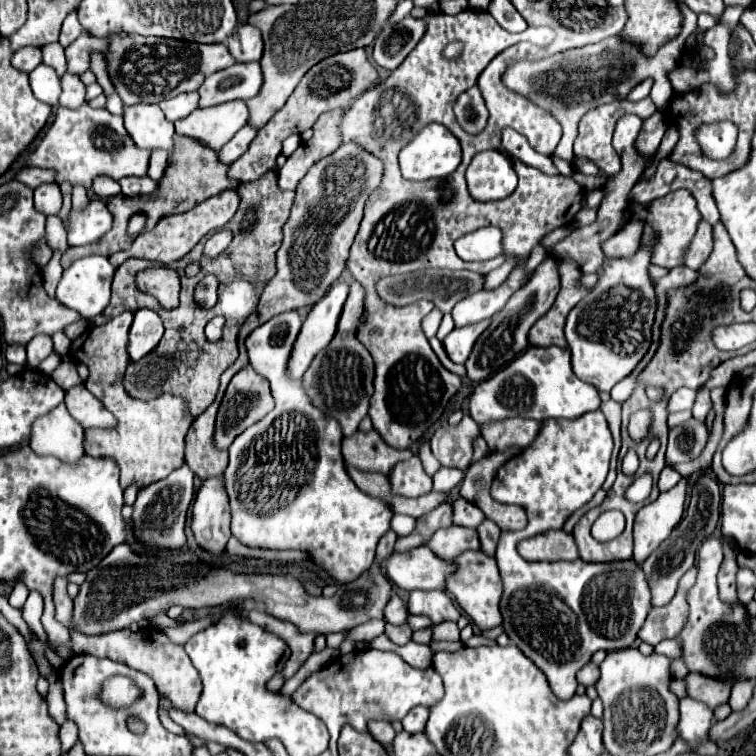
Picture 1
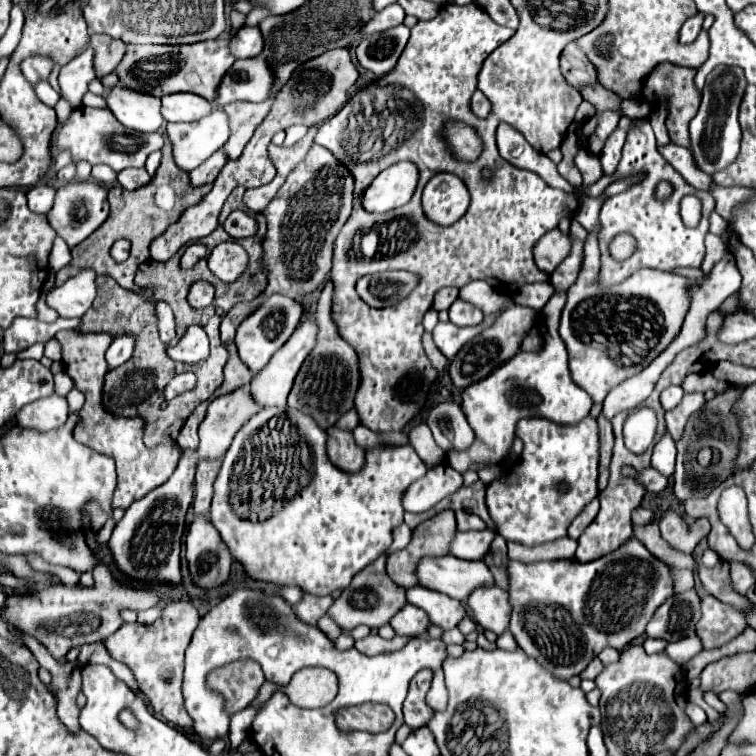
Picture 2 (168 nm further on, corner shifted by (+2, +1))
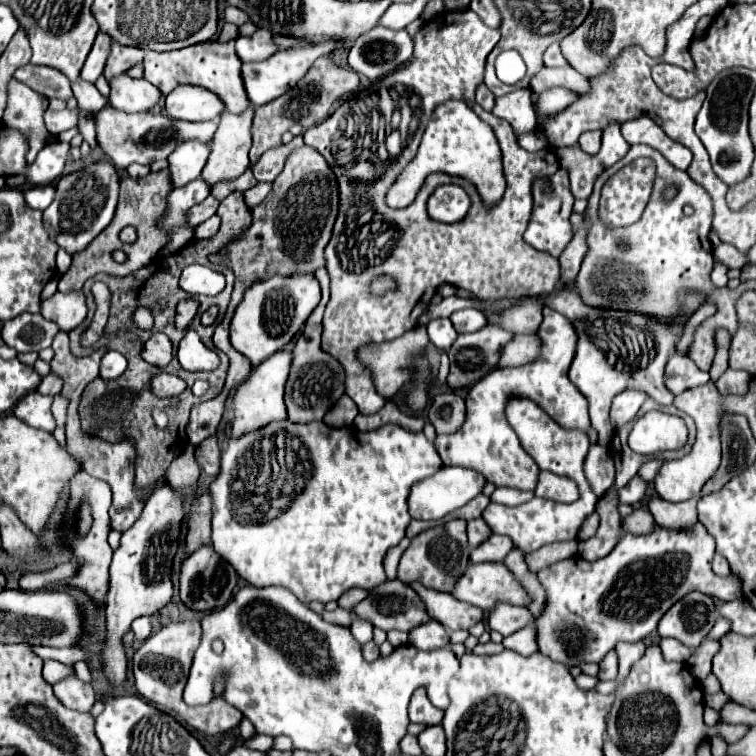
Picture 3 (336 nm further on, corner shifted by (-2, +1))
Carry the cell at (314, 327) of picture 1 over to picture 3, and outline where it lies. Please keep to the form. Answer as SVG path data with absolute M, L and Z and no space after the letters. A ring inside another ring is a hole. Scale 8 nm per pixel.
M283 348L281 352L275 352L269 360L261 362L253 374L237 388L233 396L233 418L231 418L231 436L245 434L249 430L257 430L265 426L267 422L273 420L283 420L287 418L287 408L283 402L285 396L285 384L291 372L291 362L293 362L293 350Z

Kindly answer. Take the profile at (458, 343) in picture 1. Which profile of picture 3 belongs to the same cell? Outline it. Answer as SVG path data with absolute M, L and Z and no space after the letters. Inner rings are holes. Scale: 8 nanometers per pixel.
M449 318L431 320L431 322L427 324L427 332L429 332L431 342L433 342L439 350L449 350L449 348L453 346L453 342L457 340L457 336L459 336Z

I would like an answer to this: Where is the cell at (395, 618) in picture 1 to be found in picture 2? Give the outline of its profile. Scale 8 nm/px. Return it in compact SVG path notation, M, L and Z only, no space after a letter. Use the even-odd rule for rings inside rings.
M407 604L403 610L399 610L391 620L391 626L399 636L411 636L411 638L423 636L427 632L429 624L431 624L429 616L411 604Z

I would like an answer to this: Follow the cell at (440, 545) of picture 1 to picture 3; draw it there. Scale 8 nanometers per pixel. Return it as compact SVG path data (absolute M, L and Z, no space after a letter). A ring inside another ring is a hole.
M491 534L485 542L471 548L471 562L501 562L505 554L513 548L513 542L505 536Z

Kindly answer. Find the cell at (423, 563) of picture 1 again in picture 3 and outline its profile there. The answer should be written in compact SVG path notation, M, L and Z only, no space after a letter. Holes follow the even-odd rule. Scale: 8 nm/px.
M501 562L469 564L463 576L453 584L451 594L467 604L489 612L499 600L525 606L529 602L525 590L517 586L513 574Z

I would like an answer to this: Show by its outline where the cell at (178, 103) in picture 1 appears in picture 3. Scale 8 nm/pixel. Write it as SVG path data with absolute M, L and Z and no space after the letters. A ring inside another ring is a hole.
M177 86L173 92L167 94L165 110L171 118L177 118L177 120L207 122L207 120L217 120L219 114L225 110L225 104L215 94L209 94L209 90L201 90L199 86Z

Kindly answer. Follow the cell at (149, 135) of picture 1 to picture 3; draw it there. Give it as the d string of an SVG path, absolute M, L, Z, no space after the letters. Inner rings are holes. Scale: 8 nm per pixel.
M121 74L113 78L109 86L111 86L109 104L127 114L151 112L161 100L161 92L157 90L157 86L153 86L145 78L135 80L135 78Z

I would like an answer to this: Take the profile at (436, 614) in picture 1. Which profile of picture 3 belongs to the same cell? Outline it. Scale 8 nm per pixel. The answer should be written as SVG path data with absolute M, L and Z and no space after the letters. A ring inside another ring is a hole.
M413 582L411 586L421 596L423 604L427 608L427 614L433 620L441 622L447 630L467 630L483 618L481 608L471 606L467 602L461 602L447 592L429 590L429 588L425 588L423 584L417 584L417 582Z

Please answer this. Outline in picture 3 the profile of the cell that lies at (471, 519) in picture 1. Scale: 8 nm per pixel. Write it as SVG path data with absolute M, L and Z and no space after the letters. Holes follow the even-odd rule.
M475 518L467 522L467 536L469 536L469 546L481 544L485 538L491 536L491 528L483 518Z

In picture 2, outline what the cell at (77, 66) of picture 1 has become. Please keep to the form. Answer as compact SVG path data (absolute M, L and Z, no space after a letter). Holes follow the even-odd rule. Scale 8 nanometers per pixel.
M93 34L91 36L91 48L95 50L95 72L97 78L103 78L111 74L121 58L125 56L125 44L121 40L109 38L105 34Z

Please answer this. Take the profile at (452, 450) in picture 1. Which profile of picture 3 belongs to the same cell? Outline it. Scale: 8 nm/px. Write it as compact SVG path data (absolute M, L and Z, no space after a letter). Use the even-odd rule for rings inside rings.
M443 392L433 398L427 418L435 426L437 434L453 434L463 426L465 414L463 398L453 392Z

